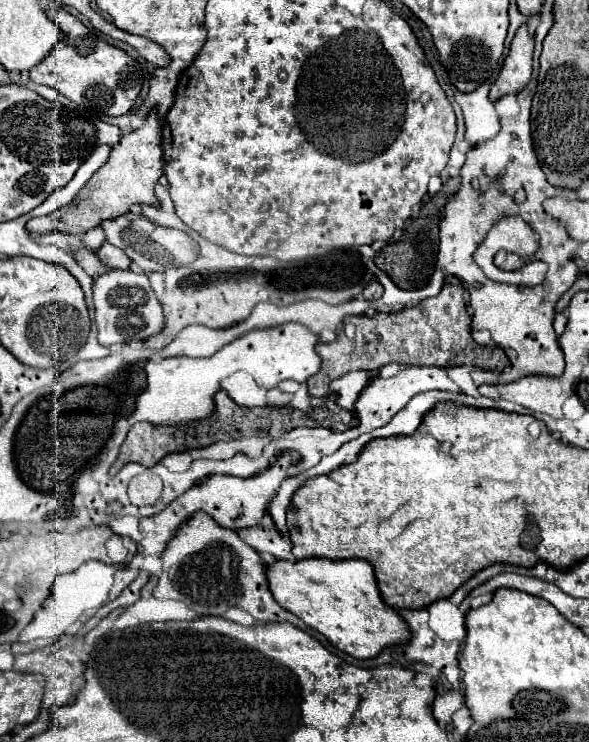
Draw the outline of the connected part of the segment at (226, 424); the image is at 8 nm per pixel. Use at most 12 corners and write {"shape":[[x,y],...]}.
{"shape":[[223,390],[209,418],[135,424],[111,474],[219,440],[279,438],[303,426],[295,408],[245,408]]}

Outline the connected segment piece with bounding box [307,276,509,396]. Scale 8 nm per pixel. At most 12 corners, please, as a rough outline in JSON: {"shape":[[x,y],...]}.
{"shape":[[465,286],[393,314],[349,316],[355,336],[315,346],[311,396],[351,370],[479,366],[501,348],[471,338]]}

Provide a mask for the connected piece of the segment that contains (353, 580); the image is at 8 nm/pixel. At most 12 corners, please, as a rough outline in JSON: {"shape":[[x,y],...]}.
{"shape":[[277,560],[275,600],[353,658],[411,640],[367,560]]}

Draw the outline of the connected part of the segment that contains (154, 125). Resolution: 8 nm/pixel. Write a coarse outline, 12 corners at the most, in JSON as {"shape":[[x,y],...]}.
{"shape":[[155,114],[33,234],[83,234],[133,204],[159,206],[161,124]]}

